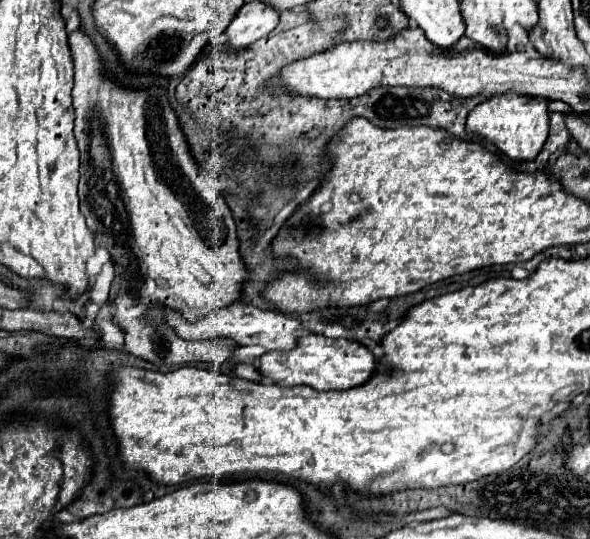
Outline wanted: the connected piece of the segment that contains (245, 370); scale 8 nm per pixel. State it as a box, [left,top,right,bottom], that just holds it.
[233,363,261,381]

